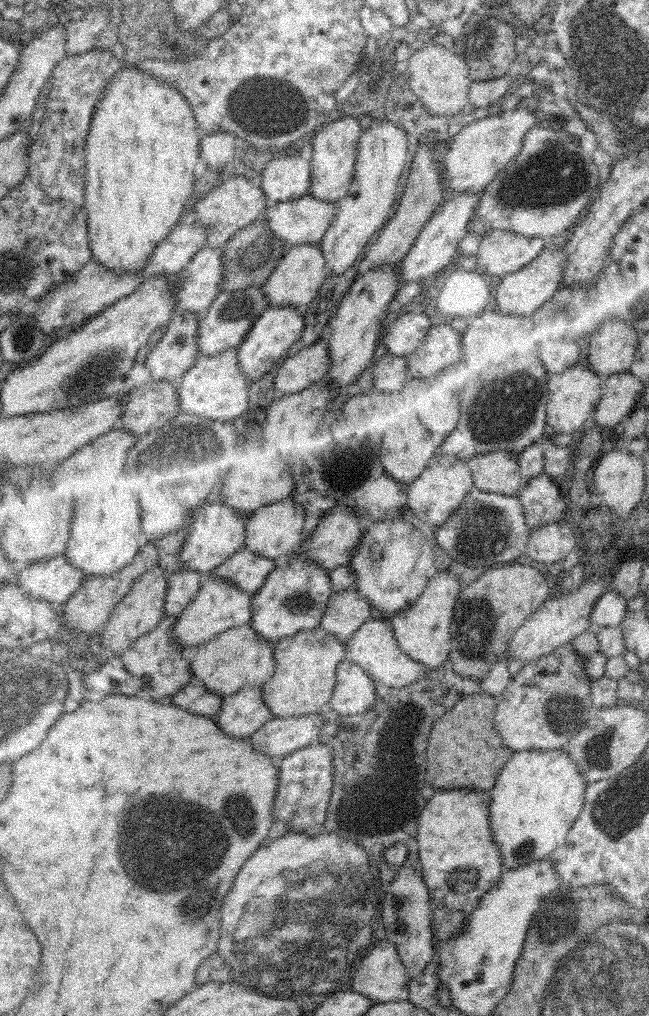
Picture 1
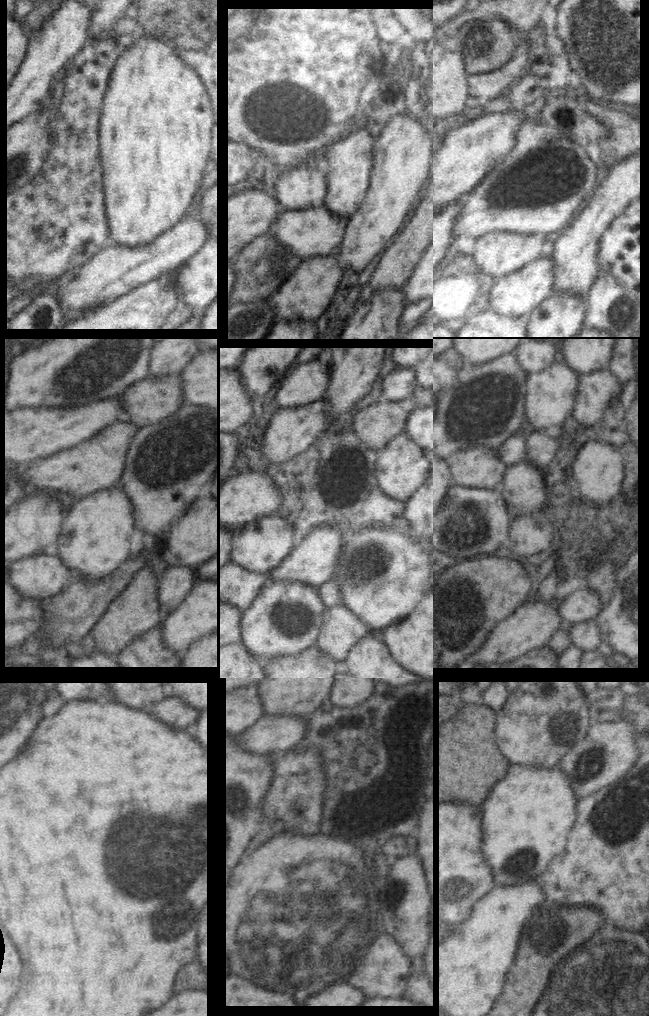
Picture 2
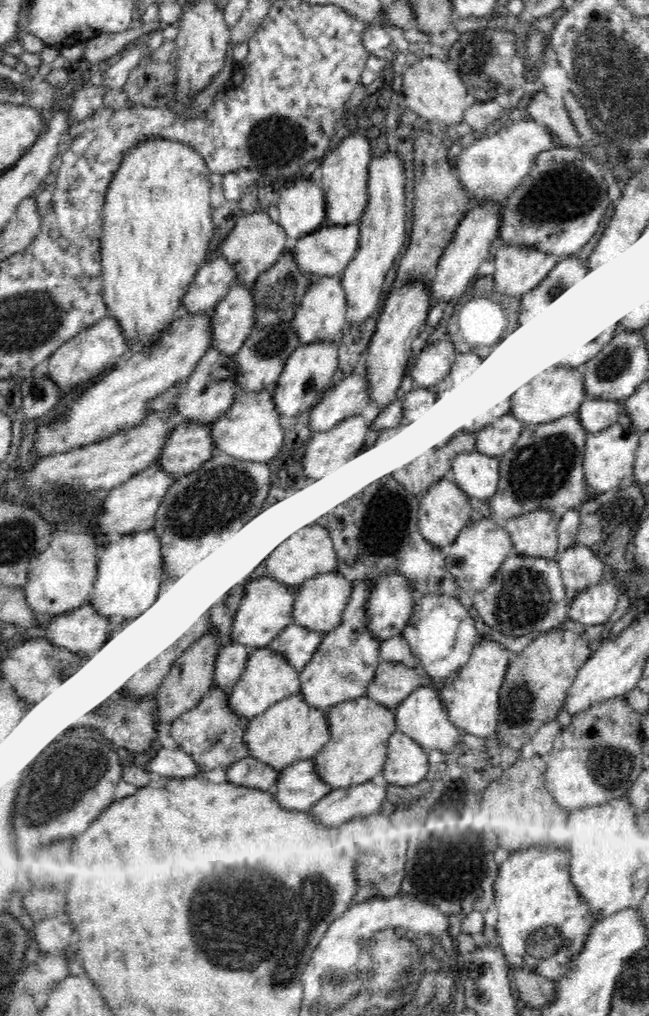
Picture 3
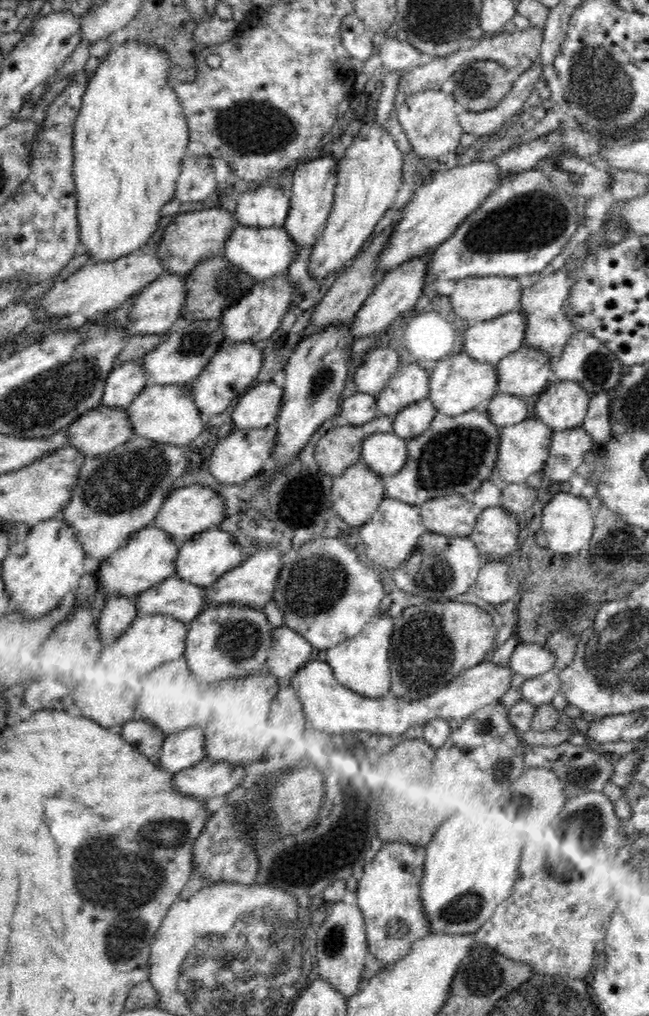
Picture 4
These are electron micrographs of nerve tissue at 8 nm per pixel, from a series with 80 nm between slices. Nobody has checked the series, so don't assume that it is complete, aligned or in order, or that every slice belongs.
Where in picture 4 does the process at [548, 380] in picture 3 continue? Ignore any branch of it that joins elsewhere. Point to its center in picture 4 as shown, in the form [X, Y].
[459, 385]

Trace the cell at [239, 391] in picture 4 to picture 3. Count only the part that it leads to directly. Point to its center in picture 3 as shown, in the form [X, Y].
[310, 370]

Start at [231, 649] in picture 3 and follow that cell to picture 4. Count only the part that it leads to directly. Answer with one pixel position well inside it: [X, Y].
[119, 614]

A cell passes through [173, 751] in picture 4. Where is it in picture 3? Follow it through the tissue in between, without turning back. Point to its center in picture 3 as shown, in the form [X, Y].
[299, 788]

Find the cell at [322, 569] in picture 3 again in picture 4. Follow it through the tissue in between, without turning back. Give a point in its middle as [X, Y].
[186, 511]

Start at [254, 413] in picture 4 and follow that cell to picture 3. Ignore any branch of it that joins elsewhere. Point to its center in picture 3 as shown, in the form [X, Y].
[350, 398]

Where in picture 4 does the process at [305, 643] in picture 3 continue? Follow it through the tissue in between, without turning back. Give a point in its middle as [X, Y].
[186, 602]

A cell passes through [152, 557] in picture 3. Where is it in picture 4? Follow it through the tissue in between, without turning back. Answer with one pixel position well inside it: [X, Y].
[39, 575]

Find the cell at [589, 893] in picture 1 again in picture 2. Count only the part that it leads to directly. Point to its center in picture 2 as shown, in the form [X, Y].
[554, 930]

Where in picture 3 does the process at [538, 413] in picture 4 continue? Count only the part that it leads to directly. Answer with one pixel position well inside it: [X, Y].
[648, 409]

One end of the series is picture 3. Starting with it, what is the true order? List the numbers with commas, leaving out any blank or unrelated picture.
3, 1, 2, 4

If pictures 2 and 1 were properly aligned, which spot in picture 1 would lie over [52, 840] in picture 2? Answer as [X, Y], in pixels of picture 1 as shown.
[69, 832]

